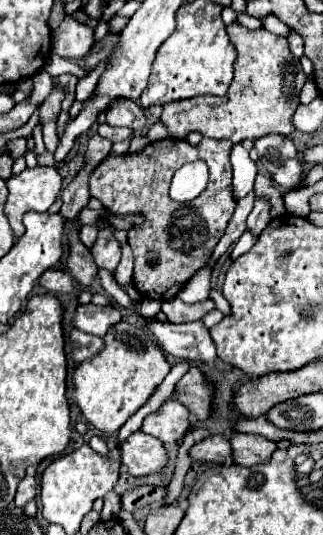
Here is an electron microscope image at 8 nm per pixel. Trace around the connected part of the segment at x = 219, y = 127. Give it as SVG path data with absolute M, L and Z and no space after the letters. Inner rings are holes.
M232 23L226 27L226 33L238 51L234 79L228 93L224 97L202 95L162 105L160 121L166 125L168 135L174 139L186 139L188 133L198 131L208 139L230 139L234 143L240 143L244 139L254 141L270 133L292 133L292 115L300 103L302 85L306 83L300 59L292 55L284 37L274 35L266 29L250 31L240 23Z

